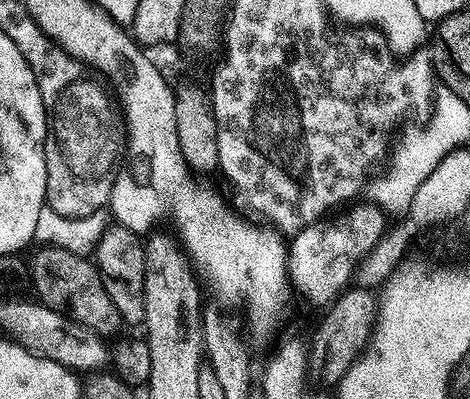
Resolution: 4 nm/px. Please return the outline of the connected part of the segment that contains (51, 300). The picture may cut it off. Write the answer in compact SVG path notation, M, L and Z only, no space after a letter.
M40 246L32 256L32 261L27 261L26 276L32 279L32 288L36 291L35 299L47 306L50 310L55 312L62 312L69 316L74 322L78 322L82 326L86 326L90 330L99 332L101 336L111 337L111 332L116 332L122 328L122 321L115 309L113 302L106 294L106 287L103 286L103 280L100 277L100 271L96 264L93 263L87 255L80 255L78 253L71 253L66 248L58 248L51 246Z

